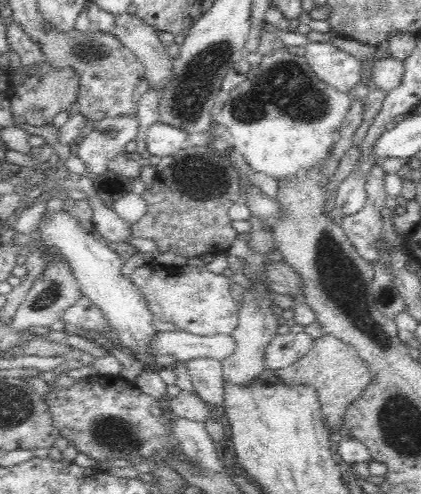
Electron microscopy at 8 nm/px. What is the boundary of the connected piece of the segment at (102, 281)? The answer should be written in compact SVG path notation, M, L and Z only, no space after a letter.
M62 209L48 224L42 225L44 245L52 245L63 254L65 261L71 266L73 276L80 287L83 296L88 297L103 312L109 327L118 337L122 349L133 354L141 363L155 366L156 351L152 347L154 339L161 332L153 321L156 319L149 309L141 290L125 276L123 268L127 262L125 257L119 257L105 243L92 234L85 234L81 225L71 218L66 209Z

